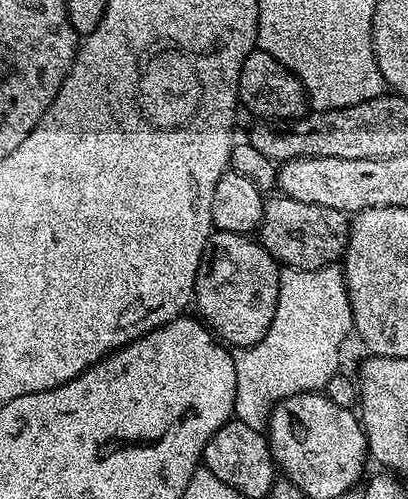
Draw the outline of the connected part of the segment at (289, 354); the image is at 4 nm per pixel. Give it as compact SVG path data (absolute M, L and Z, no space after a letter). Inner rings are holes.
M342 266L312 271L283 267L279 273L277 309L265 337L251 347L238 348L233 355L237 379L234 418L266 432L275 404L294 395L322 392L329 377L340 374L343 342L352 331L351 306Z

